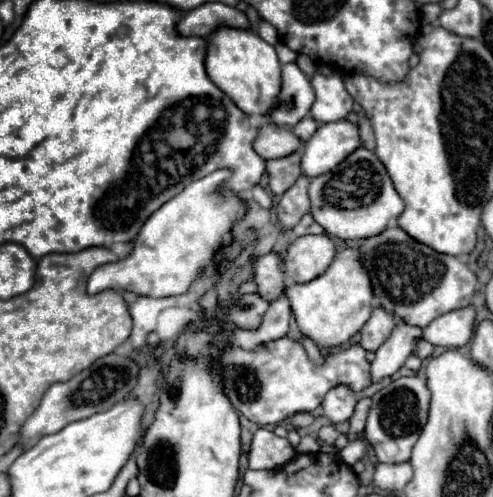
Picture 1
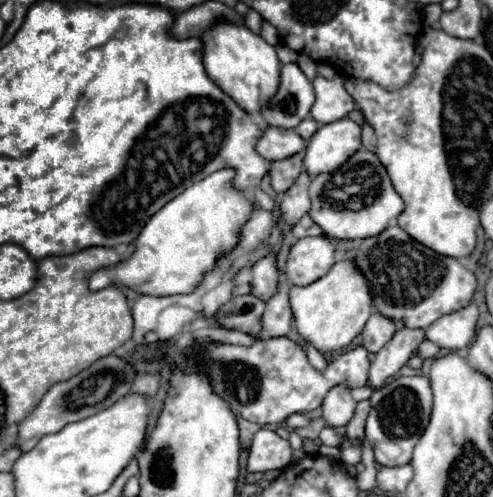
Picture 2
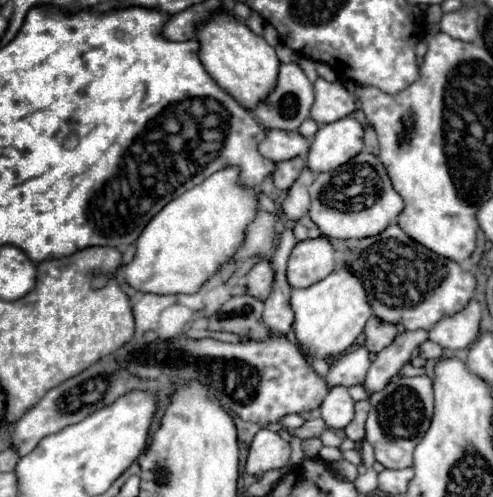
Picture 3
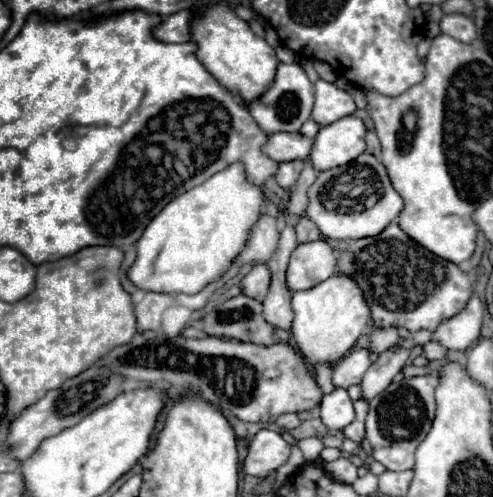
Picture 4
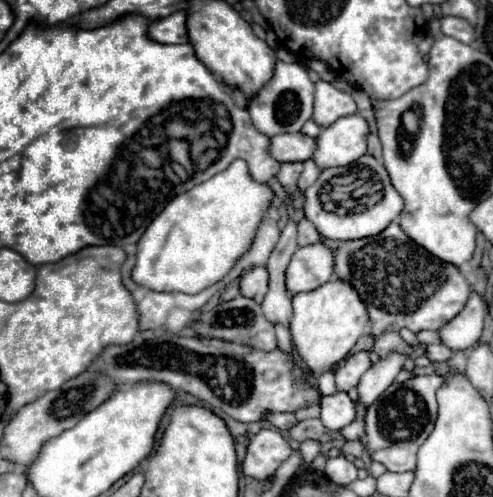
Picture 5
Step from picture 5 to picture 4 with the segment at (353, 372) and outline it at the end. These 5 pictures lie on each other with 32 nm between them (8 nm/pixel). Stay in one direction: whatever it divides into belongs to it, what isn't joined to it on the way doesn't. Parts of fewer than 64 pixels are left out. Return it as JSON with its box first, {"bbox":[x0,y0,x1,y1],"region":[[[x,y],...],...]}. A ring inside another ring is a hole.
{"bbox":[332,350,370,388],"region":[[[352,350],[346,356],[342,356],[334,366],[332,366],[332,384],[336,388],[350,388],[354,384],[360,384],[364,372],[370,368],[370,358],[368,350]]]}

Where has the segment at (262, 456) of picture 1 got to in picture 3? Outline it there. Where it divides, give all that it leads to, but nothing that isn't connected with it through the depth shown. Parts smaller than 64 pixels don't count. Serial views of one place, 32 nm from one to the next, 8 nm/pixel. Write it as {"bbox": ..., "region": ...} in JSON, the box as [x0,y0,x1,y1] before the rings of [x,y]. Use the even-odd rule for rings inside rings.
{"bbox":[246,428,290,476],"region":[[[262,428],[254,436],[248,452],[246,472],[252,476],[262,476],[266,470],[284,468],[290,460],[290,444],[278,436],[278,432]]]}

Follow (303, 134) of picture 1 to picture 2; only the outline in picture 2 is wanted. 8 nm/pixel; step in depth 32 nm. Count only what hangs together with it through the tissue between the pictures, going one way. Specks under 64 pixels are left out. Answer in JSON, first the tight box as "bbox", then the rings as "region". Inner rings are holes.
{"bbox":[294,118,318,140],"region":[[[304,118],[304,120],[294,128],[294,132],[300,134],[304,140],[310,140],[316,130],[318,130],[318,124],[316,124],[312,118]]]}

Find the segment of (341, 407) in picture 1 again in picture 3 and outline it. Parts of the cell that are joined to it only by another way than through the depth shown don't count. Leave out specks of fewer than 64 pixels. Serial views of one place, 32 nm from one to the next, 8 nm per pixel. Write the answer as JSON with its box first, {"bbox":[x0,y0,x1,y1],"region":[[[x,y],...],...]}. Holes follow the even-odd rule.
{"bbox":[320,386,354,430],"region":[[[334,386],[326,394],[320,410],[322,410],[322,420],[326,422],[328,428],[332,430],[346,428],[354,418],[354,400],[350,398],[348,388]]]}

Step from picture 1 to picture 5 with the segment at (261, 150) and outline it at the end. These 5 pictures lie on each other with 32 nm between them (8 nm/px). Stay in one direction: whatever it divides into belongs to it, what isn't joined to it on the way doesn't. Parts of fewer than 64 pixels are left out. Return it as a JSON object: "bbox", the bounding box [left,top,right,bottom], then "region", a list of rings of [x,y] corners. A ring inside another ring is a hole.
{"bbox":[268,134,316,162],"region":[[[304,134],[272,136],[268,152],[278,162],[304,162],[310,160],[316,150],[316,140]]]}

